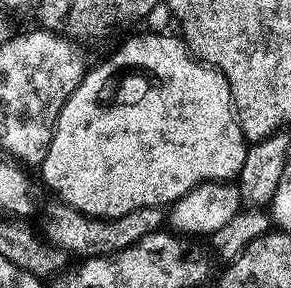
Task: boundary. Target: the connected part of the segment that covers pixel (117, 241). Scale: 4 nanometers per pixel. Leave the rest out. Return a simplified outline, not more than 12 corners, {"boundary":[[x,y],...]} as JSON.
{"boundary":[[50,205],[40,233],[79,258],[124,251],[159,232],[161,208],[87,217]]}

